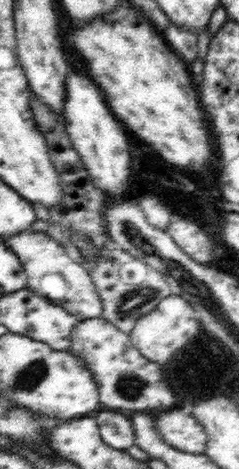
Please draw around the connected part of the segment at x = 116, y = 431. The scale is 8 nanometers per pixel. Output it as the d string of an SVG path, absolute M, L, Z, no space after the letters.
M100 409L93 416L105 444L122 451L135 445L135 429L128 413Z

